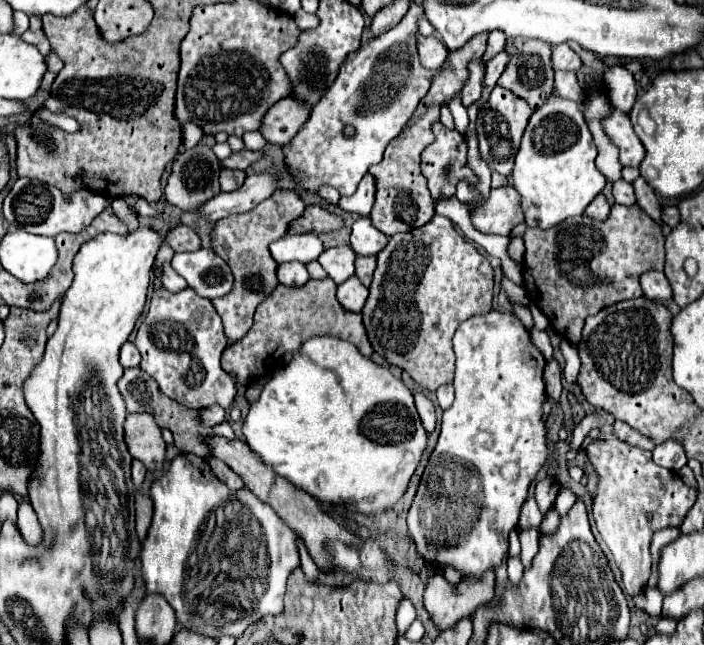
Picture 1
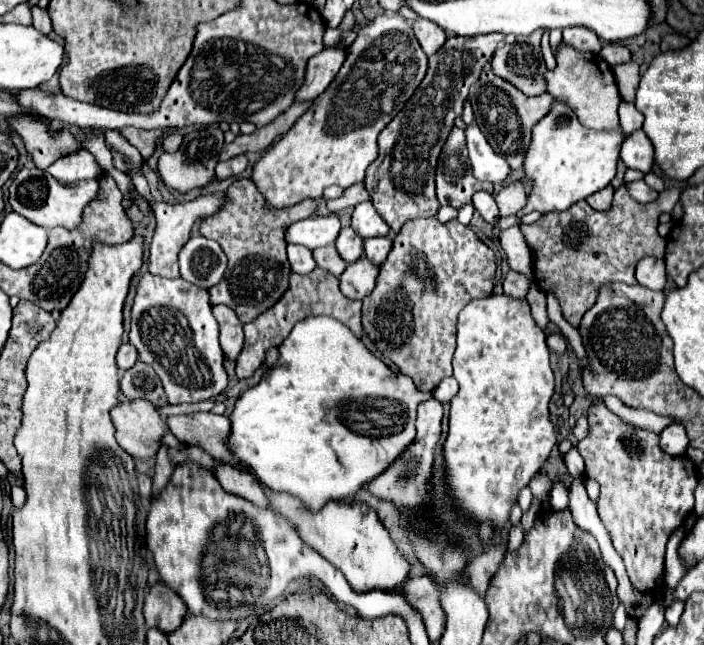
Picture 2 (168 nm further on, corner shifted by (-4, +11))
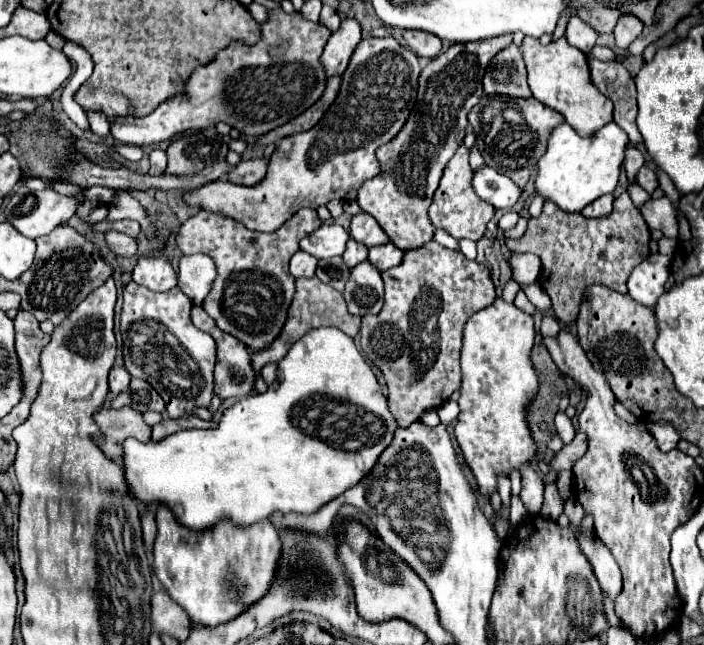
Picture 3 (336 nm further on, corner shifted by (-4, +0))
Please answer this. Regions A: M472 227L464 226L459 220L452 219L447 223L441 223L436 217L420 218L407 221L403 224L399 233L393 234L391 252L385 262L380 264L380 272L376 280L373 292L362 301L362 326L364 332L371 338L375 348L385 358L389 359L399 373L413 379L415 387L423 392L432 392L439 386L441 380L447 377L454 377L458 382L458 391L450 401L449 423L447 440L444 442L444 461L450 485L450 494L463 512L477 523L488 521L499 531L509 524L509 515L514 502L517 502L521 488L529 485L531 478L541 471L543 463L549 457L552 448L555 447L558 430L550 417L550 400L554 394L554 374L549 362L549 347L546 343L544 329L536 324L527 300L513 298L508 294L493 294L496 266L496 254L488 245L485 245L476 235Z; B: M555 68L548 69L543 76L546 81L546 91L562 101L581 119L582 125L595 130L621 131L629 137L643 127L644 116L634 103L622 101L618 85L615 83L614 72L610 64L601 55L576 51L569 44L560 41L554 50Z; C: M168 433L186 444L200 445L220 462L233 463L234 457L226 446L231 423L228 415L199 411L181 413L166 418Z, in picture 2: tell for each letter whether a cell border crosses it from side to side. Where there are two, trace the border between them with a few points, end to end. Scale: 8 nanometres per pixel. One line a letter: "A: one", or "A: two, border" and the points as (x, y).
A: two, border (492, 293), (484, 297), (471, 299), (457, 314), (455, 349), (451, 359), (452, 376)
B: two, border (622, 101), (617, 108), (620, 130)
C: one

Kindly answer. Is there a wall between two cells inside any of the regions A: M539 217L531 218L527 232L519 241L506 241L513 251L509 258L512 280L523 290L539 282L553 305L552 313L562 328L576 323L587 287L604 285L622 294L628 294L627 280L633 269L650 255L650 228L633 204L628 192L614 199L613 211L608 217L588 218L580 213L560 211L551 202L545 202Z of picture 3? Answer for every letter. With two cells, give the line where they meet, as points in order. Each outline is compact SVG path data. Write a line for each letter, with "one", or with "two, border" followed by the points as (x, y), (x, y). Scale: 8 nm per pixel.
A: two, border (531, 253), (533, 252), (540, 261), (541, 270), (538, 281)

